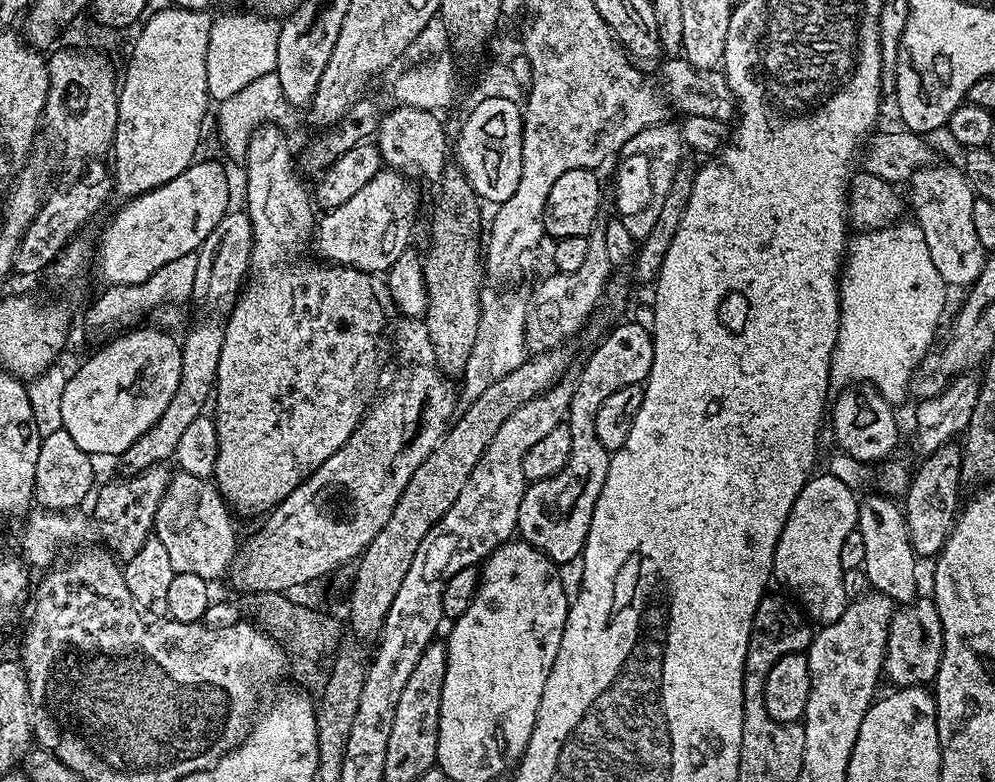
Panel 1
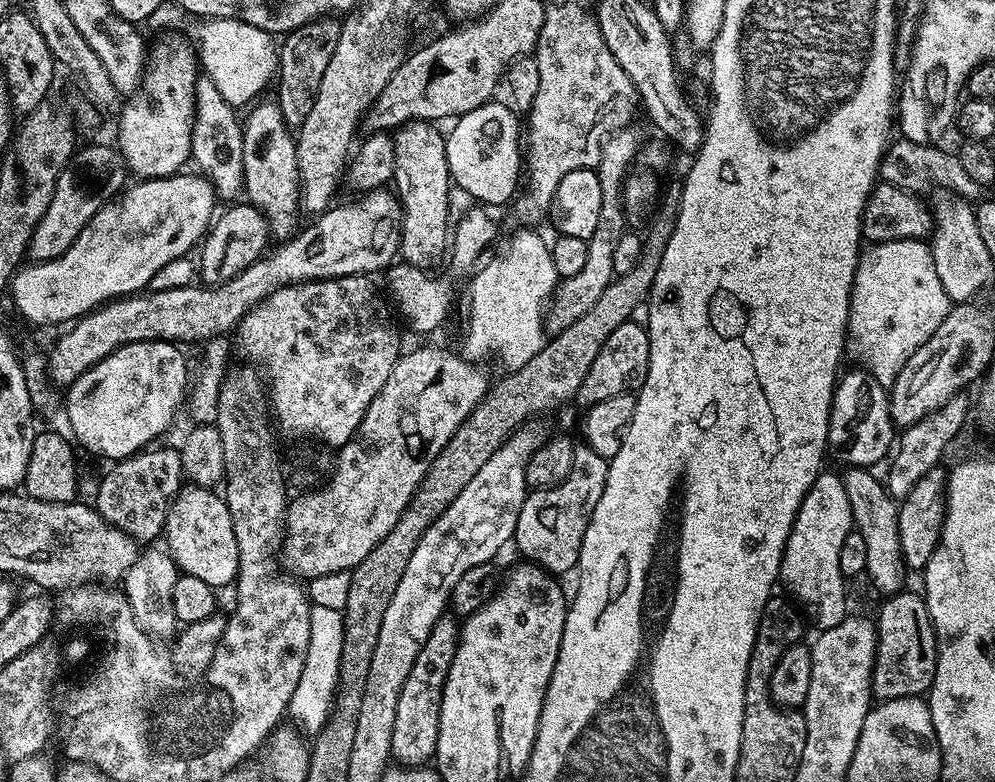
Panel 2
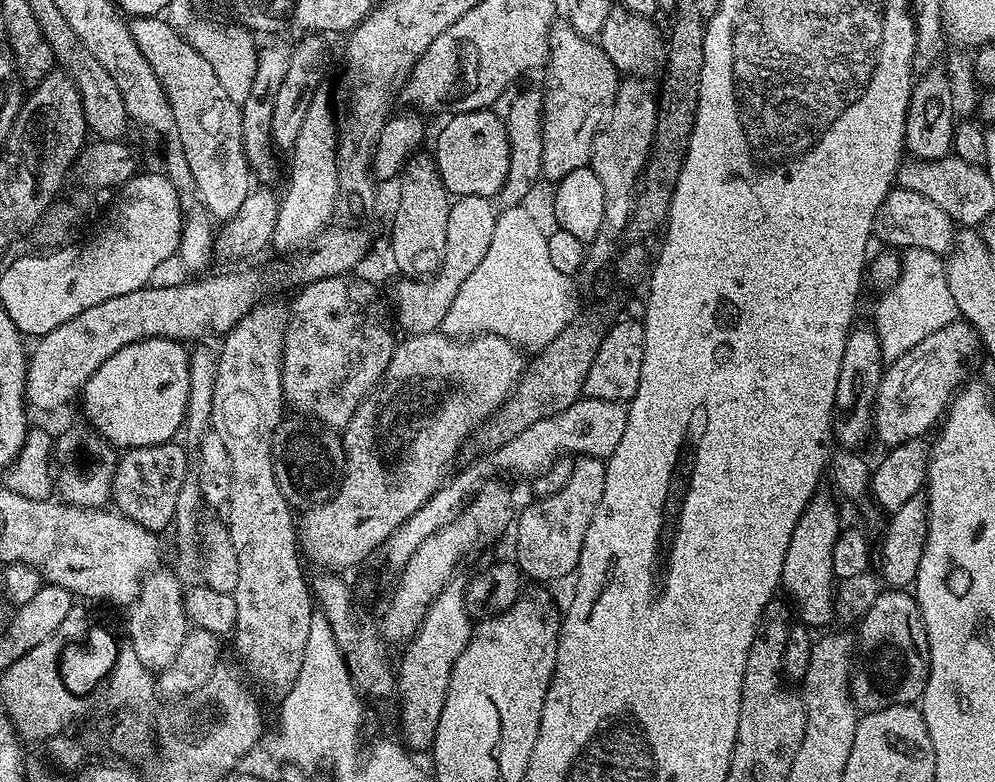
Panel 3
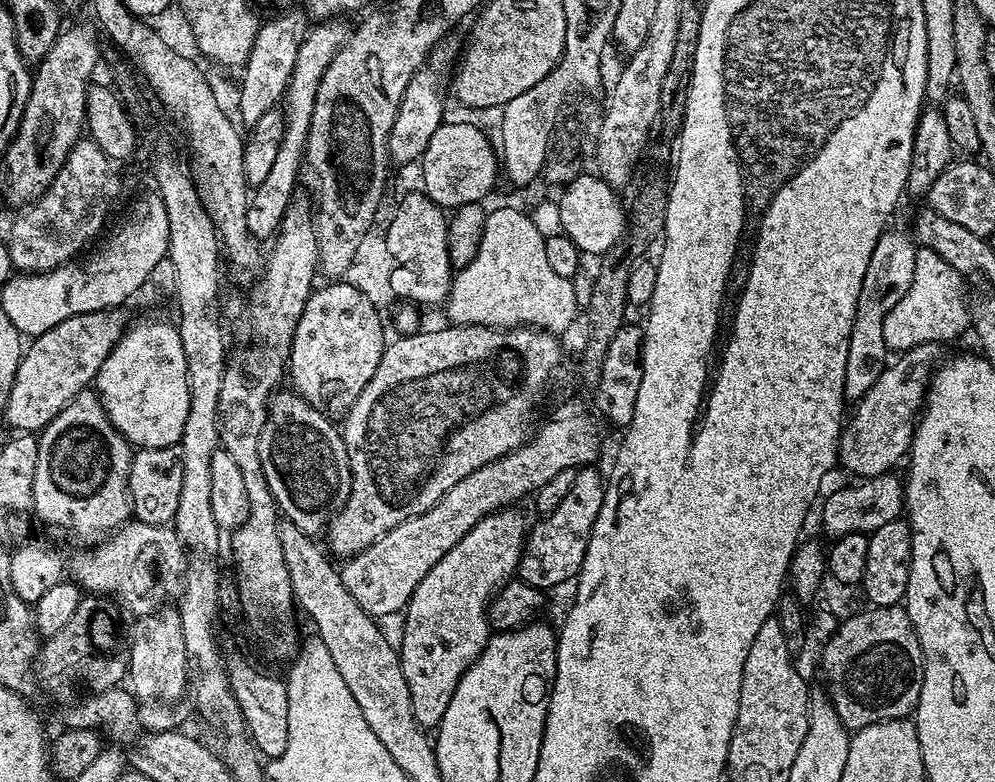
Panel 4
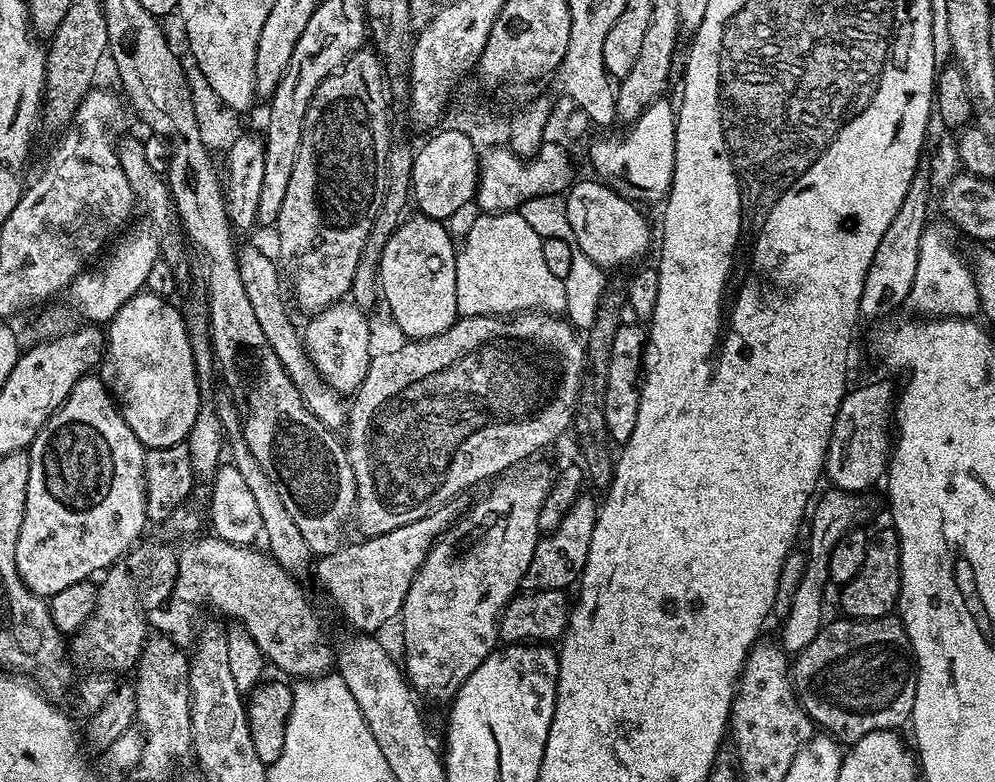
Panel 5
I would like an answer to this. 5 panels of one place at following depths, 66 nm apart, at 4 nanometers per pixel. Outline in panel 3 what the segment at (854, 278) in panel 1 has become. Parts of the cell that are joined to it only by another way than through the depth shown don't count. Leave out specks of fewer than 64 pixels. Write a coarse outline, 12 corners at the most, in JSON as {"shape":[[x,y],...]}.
{"shape":[[907,249],[871,323],[885,361],[957,319],[946,264]]}

